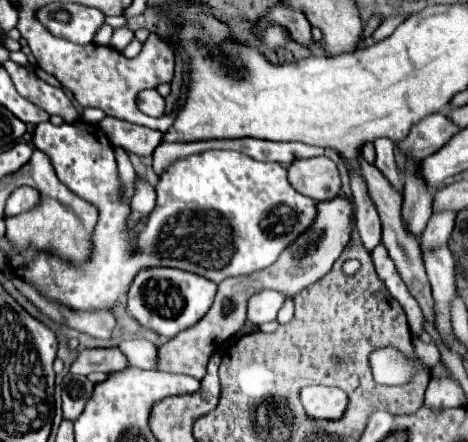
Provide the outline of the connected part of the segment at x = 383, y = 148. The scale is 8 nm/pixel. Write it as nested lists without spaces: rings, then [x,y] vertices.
[[[378,138],[374,146],[376,146],[376,166],[402,192],[402,178],[394,162],[394,142],[390,138]]]

